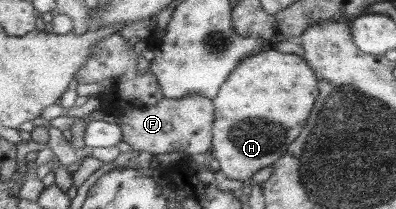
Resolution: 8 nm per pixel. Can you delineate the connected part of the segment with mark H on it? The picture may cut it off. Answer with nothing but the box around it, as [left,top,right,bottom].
[211,46,319,182]

